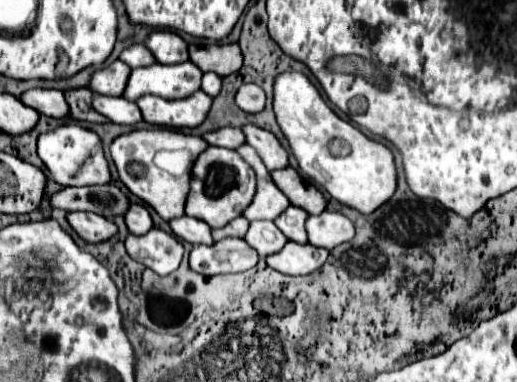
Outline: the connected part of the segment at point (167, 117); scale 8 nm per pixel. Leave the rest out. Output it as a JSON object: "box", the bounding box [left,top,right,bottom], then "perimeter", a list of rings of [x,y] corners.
{"box":[136,90,212,128],"perimeter":[[[196,90],[194,94],[178,100],[166,100],[160,96],[140,96],[136,100],[142,118],[156,126],[170,128],[196,128],[204,122],[206,112],[210,110],[212,96]]]}

